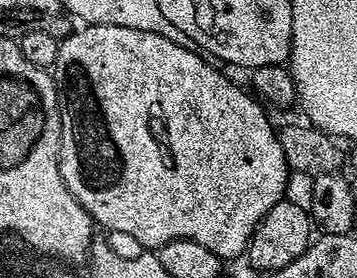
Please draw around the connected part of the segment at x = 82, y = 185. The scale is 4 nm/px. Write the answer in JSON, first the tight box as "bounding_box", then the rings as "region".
{"bounding_box":[51,23,291,261],"region":[[[91,23],[80,29],[82,31],[74,30],[66,39],[60,40],[59,57],[51,69],[53,80],[57,82],[59,103],[63,108],[57,168],[69,192],[83,205],[83,209],[98,228],[106,227],[109,231],[118,231],[119,234],[142,243],[145,246],[142,248],[156,249],[167,245],[167,241],[186,239],[211,249],[211,253],[215,253],[223,261],[237,259],[240,255],[242,258],[248,252],[251,237],[263,217],[267,217],[267,213],[280,199],[286,198],[286,187],[291,174],[283,157],[281,136],[275,127],[273,131],[272,121],[265,116],[266,108],[246,88],[245,92],[239,84],[232,83],[220,71],[222,68],[210,62],[204,54],[189,47],[175,45],[175,41],[159,33],[102,23]]]}

